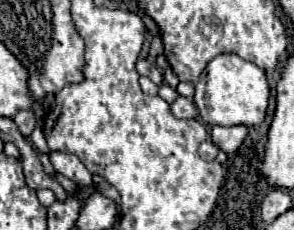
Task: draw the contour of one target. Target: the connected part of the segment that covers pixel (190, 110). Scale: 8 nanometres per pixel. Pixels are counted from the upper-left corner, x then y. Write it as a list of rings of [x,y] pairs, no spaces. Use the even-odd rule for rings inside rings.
[[[179,96],[173,104],[171,104],[171,112],[177,116],[177,118],[197,118],[197,106],[193,104],[191,98],[185,98],[185,96]]]

